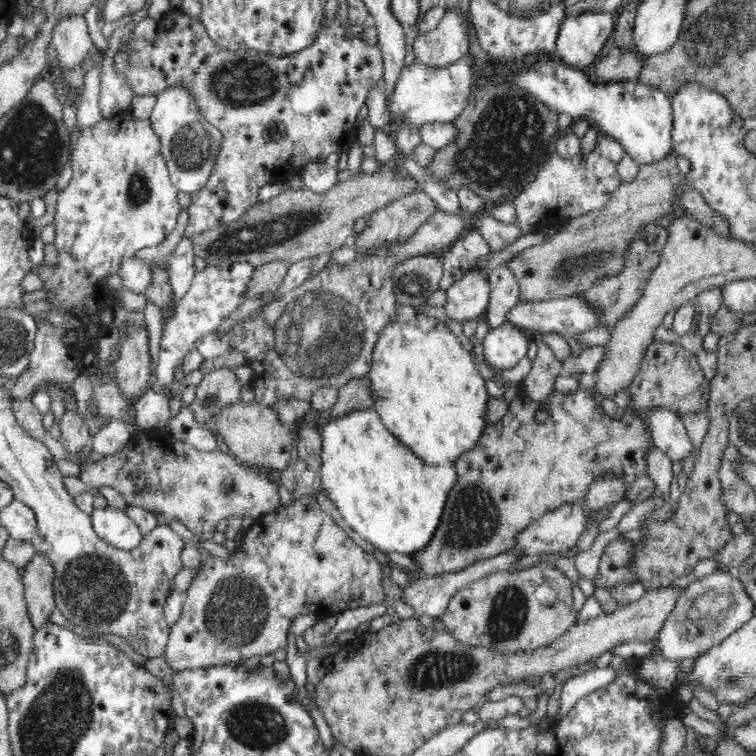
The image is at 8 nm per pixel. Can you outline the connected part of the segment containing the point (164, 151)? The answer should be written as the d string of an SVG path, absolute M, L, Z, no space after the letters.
M184 81L175 85L164 89L157 96L150 120L154 132L161 140L161 155L168 165L172 185L179 191L193 194L201 191L212 178L224 142L224 133L205 119L191 86L187 86Z

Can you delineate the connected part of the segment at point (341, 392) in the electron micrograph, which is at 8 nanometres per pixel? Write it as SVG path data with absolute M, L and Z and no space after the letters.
M366 374L351 380L349 386L344 385L338 389L336 402L330 409L330 420L356 409L371 408L372 404L374 399L370 396L370 382Z

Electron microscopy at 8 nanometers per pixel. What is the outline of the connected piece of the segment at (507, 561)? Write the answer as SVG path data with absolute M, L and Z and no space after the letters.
M505 552L504 554L499 554L484 560L466 568L465 570L437 575L436 577L412 577L409 583L403 589L403 598L401 601L412 606L417 615L427 614L428 616L433 616L435 618L440 618L441 614L445 611L448 606L450 598L458 592L466 584L474 582L477 578L487 576L488 574L493 574L499 571L504 571L509 566L511 566L516 560L518 560L518 554L509 554Z

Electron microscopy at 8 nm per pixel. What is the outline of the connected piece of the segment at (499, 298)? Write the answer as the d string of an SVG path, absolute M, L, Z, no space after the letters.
M496 267L489 274L490 302L487 319L490 330L506 323L506 312L514 305L518 305L520 289L514 273L505 267Z

